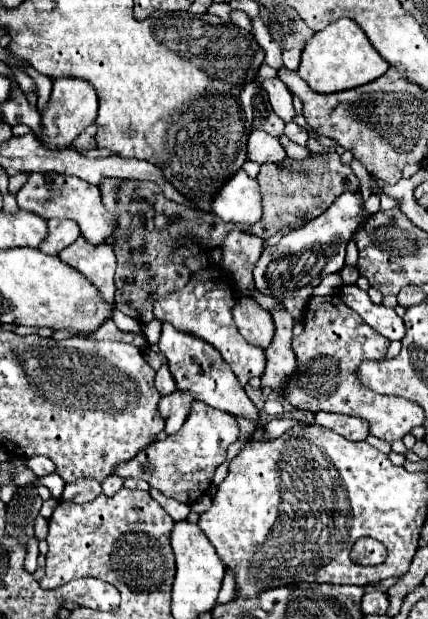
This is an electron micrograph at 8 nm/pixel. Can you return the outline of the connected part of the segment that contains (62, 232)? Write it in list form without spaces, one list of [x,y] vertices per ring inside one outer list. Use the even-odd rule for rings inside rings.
[[[47,220],[49,226],[49,236],[41,244],[41,250],[45,254],[59,254],[63,248],[75,242],[75,238],[81,234],[77,230],[77,224],[73,220]]]

